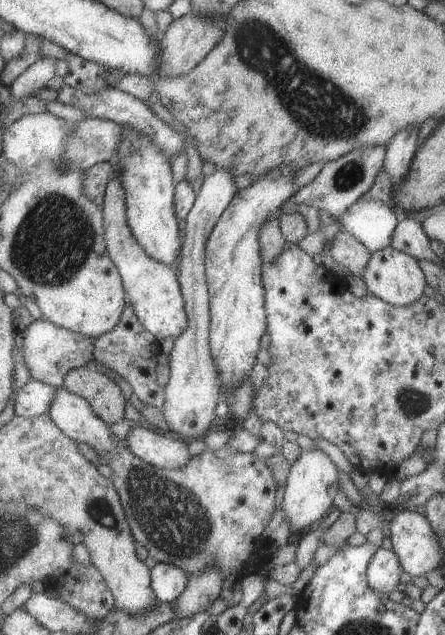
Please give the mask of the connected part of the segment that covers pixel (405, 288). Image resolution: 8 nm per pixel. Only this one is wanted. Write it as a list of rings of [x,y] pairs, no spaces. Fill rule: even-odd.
[[[392,247],[374,251],[361,274],[368,292],[393,306],[411,306],[424,295],[427,279],[421,270],[420,260]]]

